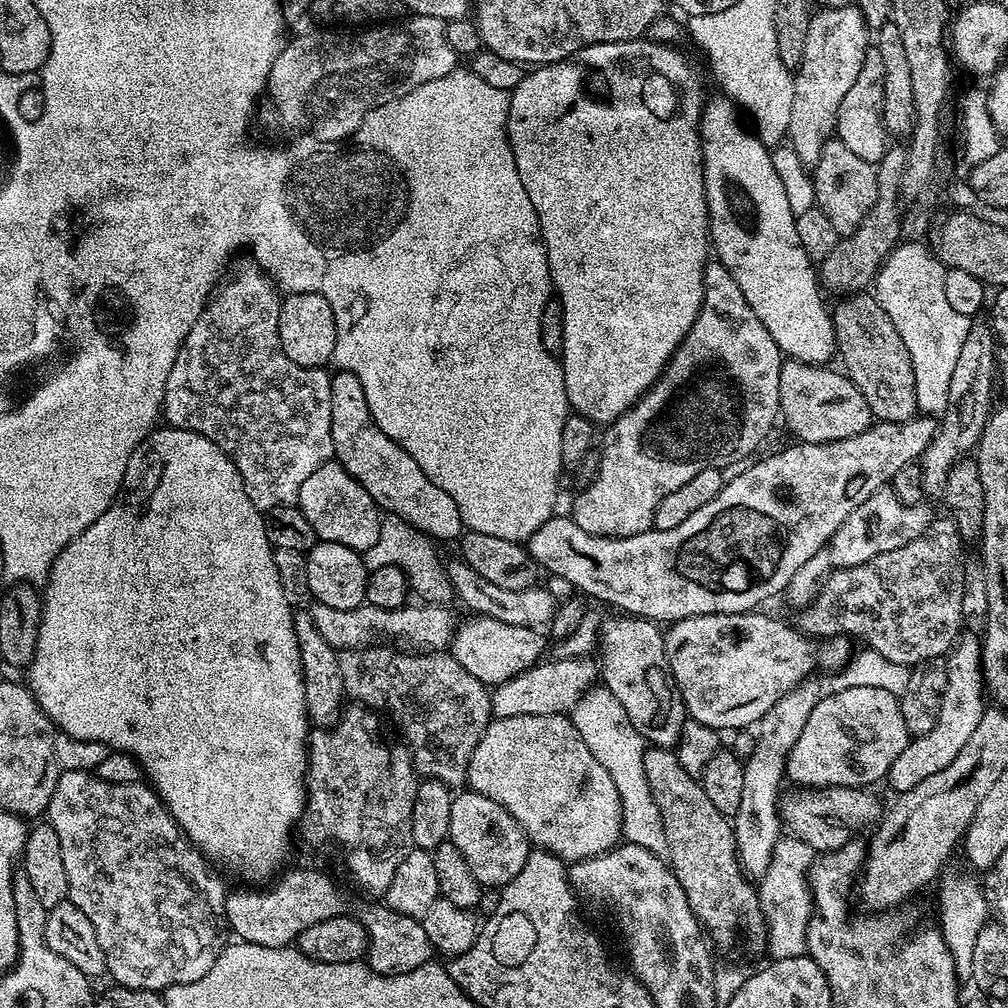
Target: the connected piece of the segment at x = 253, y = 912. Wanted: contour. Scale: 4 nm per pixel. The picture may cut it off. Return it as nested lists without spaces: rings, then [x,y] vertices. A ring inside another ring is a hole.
[[[290,870],[283,872],[275,879],[272,886],[262,890],[244,886],[242,890],[229,891],[225,897],[225,921],[229,929],[234,930],[239,941],[258,946],[266,946],[267,949],[280,949],[293,945],[303,930],[308,930],[317,922],[324,922],[327,918],[341,915],[344,902],[340,898],[340,890],[337,884],[326,874],[318,870]]]

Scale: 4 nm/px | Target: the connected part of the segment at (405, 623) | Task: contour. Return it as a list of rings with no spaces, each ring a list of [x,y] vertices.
[[[313,603],[310,611],[314,626],[322,638],[337,650],[367,648],[375,636],[389,636],[392,640],[405,640],[416,650],[444,650],[452,643],[454,623],[451,607],[430,603],[417,603],[417,608],[405,606],[394,610],[382,610],[370,603],[362,603],[354,610],[334,610],[334,606]]]

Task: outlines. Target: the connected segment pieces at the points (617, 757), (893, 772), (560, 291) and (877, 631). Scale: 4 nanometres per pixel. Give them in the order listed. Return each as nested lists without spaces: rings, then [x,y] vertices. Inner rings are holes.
[[[600,686],[584,693],[584,697],[572,707],[572,725],[582,734],[582,742],[590,746],[590,754],[606,766],[614,786],[618,788],[618,798],[622,802],[622,836],[629,844],[637,844],[657,854],[667,853],[666,834],[662,830],[662,814],[654,806],[650,786],[646,783],[644,753],[646,743],[634,726],[630,724],[622,702],[614,698],[607,688]]]
[[[964,640],[947,653],[946,690],[942,694],[942,702],[938,710],[938,718],[934,726],[925,736],[912,736],[906,750],[894,758],[886,777],[887,783],[892,783],[893,793],[899,794],[918,786],[922,778],[930,778],[930,774],[938,774],[938,770],[946,770],[954,758],[958,758],[958,750],[966,746],[970,734],[974,734],[978,722],[982,722],[982,714],[986,711],[986,689],[984,673],[980,670],[981,641]]]
[[[641,38],[639,40],[619,40],[616,44],[595,44],[580,51],[580,55],[564,60],[561,64],[546,64],[529,71],[524,77],[524,81],[513,90],[508,98],[508,147],[514,154],[514,166],[518,178],[522,178],[522,186],[526,194],[530,194],[532,211],[538,214],[540,219],[540,239],[546,246],[548,255],[548,274],[551,287],[560,301],[564,311],[564,350],[562,353],[562,367],[564,370],[564,394],[571,411],[592,421],[596,426],[607,426],[613,420],[617,420],[623,412],[634,407],[641,396],[652,387],[652,383],[658,379],[664,367],[668,364],[668,359],[676,353],[676,347],[684,341],[690,326],[700,313],[702,298],[704,297],[704,267],[710,262],[710,233],[708,230],[708,203],[704,193],[704,155],[700,149],[700,116],[704,113],[706,95],[704,96],[704,84],[700,81],[700,72],[679,52],[672,48],[671,43],[657,42],[651,38]]]
[[[951,518],[933,519],[928,529],[918,538],[914,538],[910,542],[906,542],[902,546],[898,546],[894,550],[890,550],[886,554],[878,554],[870,562],[859,564],[853,568],[837,568],[828,576],[823,591],[820,592],[818,599],[815,601],[811,610],[805,611],[803,631],[809,632],[812,636],[828,636],[827,638],[853,638],[852,636],[861,636],[862,639],[868,640],[867,647],[871,651],[877,652],[886,660],[886,662],[894,662],[905,666],[915,666],[918,664],[926,664],[936,662],[944,656],[940,650],[940,644],[944,644],[944,632],[948,632],[954,640],[960,632],[960,620],[964,616],[962,610],[962,598],[964,597],[964,558],[966,555],[965,545],[962,543],[959,530],[956,528],[955,522]]]

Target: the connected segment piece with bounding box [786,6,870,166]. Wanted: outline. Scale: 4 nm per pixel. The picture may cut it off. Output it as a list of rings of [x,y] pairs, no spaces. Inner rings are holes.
[[[855,6],[824,8],[813,15],[806,34],[806,54],[795,69],[794,107],[786,137],[805,166],[814,166],[828,140],[833,139],[838,106],[846,98],[870,47],[870,29]]]

